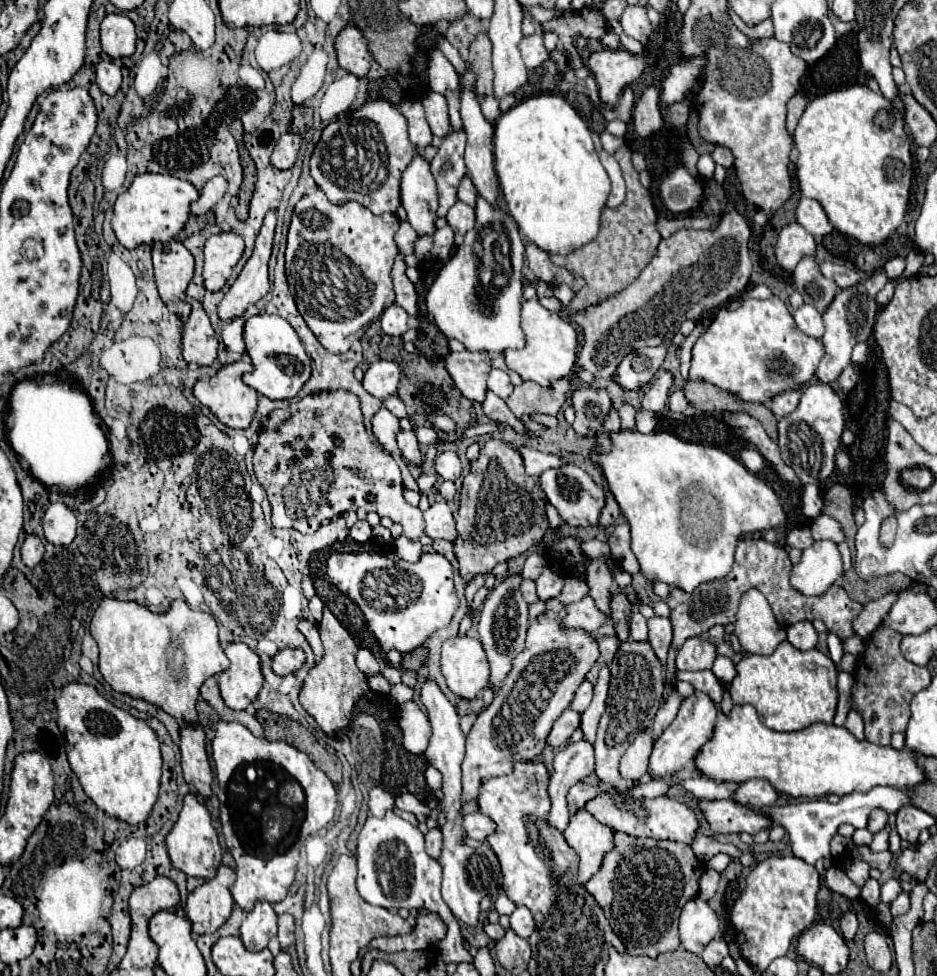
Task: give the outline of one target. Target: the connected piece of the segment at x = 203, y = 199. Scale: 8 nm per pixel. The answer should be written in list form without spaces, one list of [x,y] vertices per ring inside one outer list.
[[[215,176],[211,178],[205,188],[199,192],[199,198],[191,204],[191,214],[199,216],[199,214],[205,214],[209,212],[221,198],[223,194],[227,192],[227,180],[223,176]]]

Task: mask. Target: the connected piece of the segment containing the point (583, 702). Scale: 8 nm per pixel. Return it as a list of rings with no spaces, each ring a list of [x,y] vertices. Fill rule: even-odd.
[[[585,680],[585,682],[577,688],[575,698],[573,698],[573,702],[571,702],[569,708],[571,708],[571,710],[577,710],[577,714],[583,714],[583,712],[587,710],[587,706],[589,706],[591,698],[593,698],[593,686]]]

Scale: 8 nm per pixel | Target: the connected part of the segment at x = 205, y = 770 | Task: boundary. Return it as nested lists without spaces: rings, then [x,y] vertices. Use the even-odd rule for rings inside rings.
[[[187,726],[181,730],[181,768],[183,778],[189,786],[197,790],[201,798],[211,796],[211,764],[205,750],[205,732],[197,726]]]

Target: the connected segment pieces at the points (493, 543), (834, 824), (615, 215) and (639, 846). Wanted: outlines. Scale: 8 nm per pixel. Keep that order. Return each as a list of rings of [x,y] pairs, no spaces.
[[[499,440],[485,442],[479,458],[471,462],[471,472],[463,478],[459,510],[454,518],[457,540],[453,542],[453,554],[459,562],[459,574],[467,584],[477,574],[489,574],[497,562],[537,546],[549,528],[545,492],[539,486],[539,478],[525,472],[515,446]]]
[[[877,786],[869,792],[853,792],[841,796],[837,804],[831,804],[823,798],[801,802],[801,804],[787,804],[787,806],[773,806],[773,808],[761,808],[763,814],[771,816],[773,824],[779,824],[787,830],[793,854],[807,864],[817,864],[819,860],[825,862],[825,868],[833,866],[833,856],[831,856],[831,838],[837,834],[841,824],[854,825],[856,829],[867,827],[867,818],[873,808],[883,808],[887,812],[897,812],[903,804],[911,802],[911,790],[909,788],[891,788],[891,786]]]
[[[621,146],[615,152],[615,160],[621,166],[621,172],[627,182],[627,198],[619,208],[605,208],[601,212],[601,230],[593,242],[581,246],[581,250],[573,250],[573,254],[549,254],[551,262],[557,266],[563,266],[571,270],[577,276],[583,276],[587,282],[587,290],[581,290],[569,304],[569,312],[581,310],[593,302],[599,302],[625,286],[629,286],[641,270],[651,262],[653,254],[659,246],[659,232],[655,230],[657,214],[653,206],[653,196],[649,190],[645,190],[639,182],[639,172],[631,164],[631,150],[627,146]]]
[[[613,832],[613,850],[605,856],[605,862],[601,864],[601,870],[585,882],[585,890],[597,900],[597,904],[603,908],[613,932],[625,942],[625,948],[633,956],[651,956],[671,952],[679,948],[679,932],[677,932],[677,920],[683,904],[697,896],[699,892],[699,878],[703,874],[705,866],[699,862],[687,844],[669,842],[669,840],[653,840],[653,838],[635,838],[627,836],[623,832]]]

